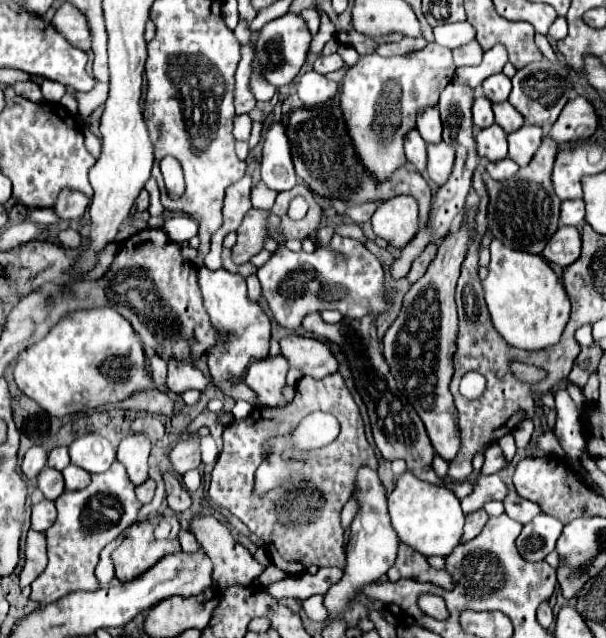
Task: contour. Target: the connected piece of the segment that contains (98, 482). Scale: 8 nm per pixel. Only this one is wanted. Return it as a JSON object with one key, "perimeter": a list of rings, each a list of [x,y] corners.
{"perimeter":[[[115,461],[105,473],[93,475],[89,487],[65,491],[57,501],[57,521],[45,531],[47,535],[47,569],[31,583],[31,599],[37,603],[53,603],[71,591],[95,591],[99,581],[95,567],[101,549],[111,543],[123,529],[133,525],[141,503],[135,497],[135,485],[129,481],[125,467]]]}

